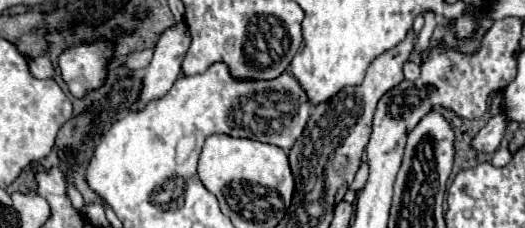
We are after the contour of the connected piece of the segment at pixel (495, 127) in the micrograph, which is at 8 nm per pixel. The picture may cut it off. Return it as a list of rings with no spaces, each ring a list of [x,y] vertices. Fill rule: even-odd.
[[[501,106],[501,112],[497,116],[489,118],[489,122],[471,140],[471,148],[479,154],[495,152],[499,148],[499,142],[501,142],[503,134],[505,134],[505,128],[507,128],[507,120],[503,118],[503,106]]]

